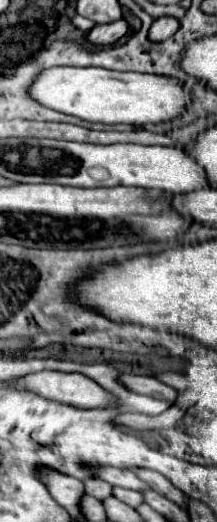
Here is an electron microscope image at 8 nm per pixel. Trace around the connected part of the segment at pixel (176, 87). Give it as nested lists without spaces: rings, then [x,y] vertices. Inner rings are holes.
[[[53,67],[43,71],[31,87],[33,99],[49,109],[75,115],[91,123],[129,123],[143,127],[179,117],[191,101],[191,93],[175,77],[137,71],[111,71],[103,67]]]

